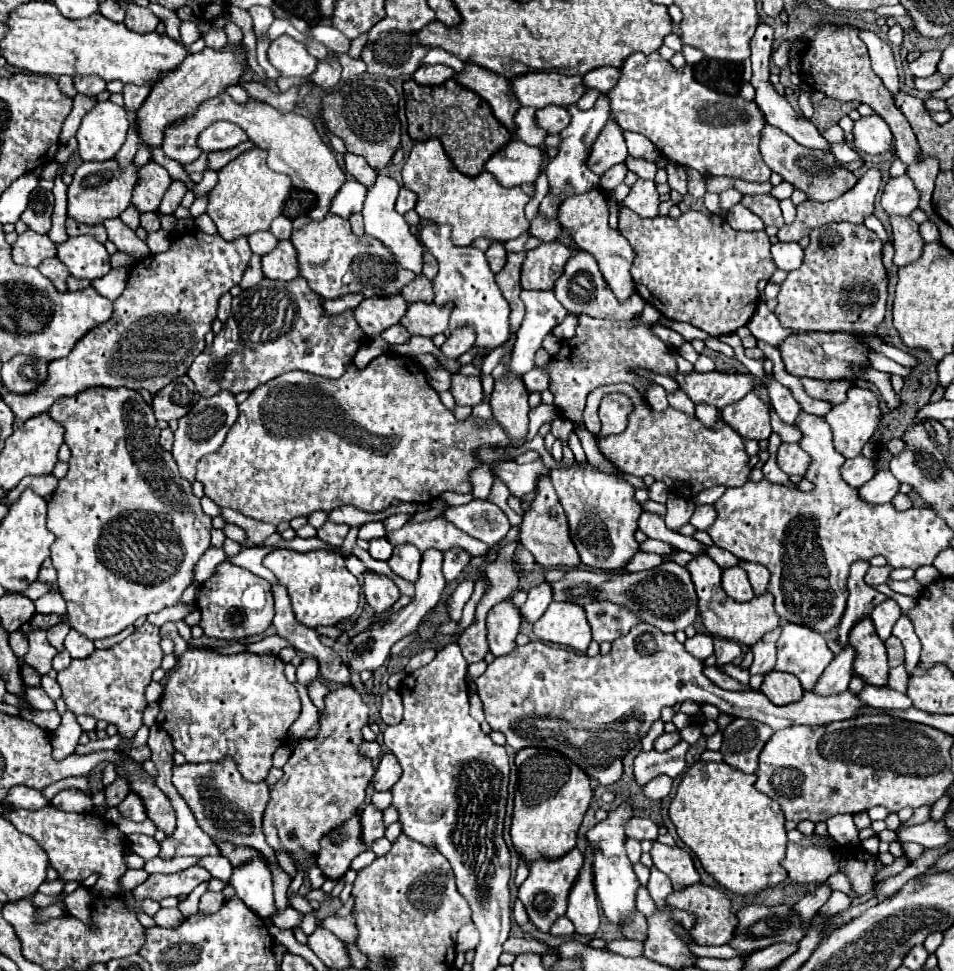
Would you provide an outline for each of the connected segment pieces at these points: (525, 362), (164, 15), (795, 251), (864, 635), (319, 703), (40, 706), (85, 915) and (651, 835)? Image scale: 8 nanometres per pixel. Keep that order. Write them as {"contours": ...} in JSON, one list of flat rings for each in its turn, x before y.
{"contours":[[[522,290,520,294,524,306,526,306,526,316,522,320,522,326,516,334,516,344,514,344,514,350,512,350,512,360,508,364,498,364,494,370,492,370,492,376,498,378,498,376,504,376,506,370,514,370,518,376,522,376,524,372,528,372,530,368,534,368,534,354,536,350,542,346,542,340,546,334,552,332,552,328,556,324,560,324,564,318,566,318,566,310,564,306,556,300,554,292,548,290,548,292,536,292,536,290]],[[150,3,148,8,164,22,166,34,172,39,181,42,179,32,181,20,177,17,176,13,156,3]],[[776,242,772,244,772,258,780,270,792,272,802,264,804,250,798,242]],[[870,618,860,620,852,632,850,642,858,650,858,656,854,660,854,672,866,680,866,684,872,686,886,686,888,684,888,656,886,646,878,638,874,624]],[[316,678,308,684,308,696,314,702,314,706,318,708,318,714,324,712,324,698,328,692,330,692,330,688,324,682,320,682,320,678]],[[26,688,26,700,36,710,56,710,56,702,50,700,42,688]],[[80,886,76,892,66,894,64,904,66,904,68,912,70,912,74,918,82,920,84,924,92,924,92,912,90,912,90,892,88,892,86,888,82,888,82,886]],[[634,816,626,824,626,836,634,836,636,840,656,840,658,826,648,818]]]}

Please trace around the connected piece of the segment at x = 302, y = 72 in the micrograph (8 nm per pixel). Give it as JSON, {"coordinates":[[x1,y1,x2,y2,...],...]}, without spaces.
{"coordinates":[[280,36,268,48,268,60,280,70,282,76,306,78,316,70,318,60,308,54,302,42,296,42,290,36]]}

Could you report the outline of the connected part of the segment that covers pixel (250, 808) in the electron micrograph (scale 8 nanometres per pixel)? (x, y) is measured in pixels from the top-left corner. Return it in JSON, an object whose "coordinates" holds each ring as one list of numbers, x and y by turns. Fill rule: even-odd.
{"coordinates":[[224,758,220,762,204,762,204,764,182,764,172,768,172,784,176,786,178,794,186,800,190,810,194,812,194,818,198,826,214,840,226,840,238,846,252,846,260,850,272,864,272,876,274,876,274,896,278,904,278,912,286,910,286,890,292,882,292,878,278,866,278,860,274,856,274,850,266,844,262,836,262,812,270,798,270,788,266,782,250,784,242,780,236,764,230,758]]}

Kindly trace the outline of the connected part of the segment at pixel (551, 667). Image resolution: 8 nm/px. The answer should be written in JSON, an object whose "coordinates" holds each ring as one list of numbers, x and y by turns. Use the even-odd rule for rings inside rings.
{"coordinates":[[642,622,634,626,624,638,618,638,612,642,612,650,602,656,586,656,578,654,574,650,564,648,548,648,542,642,528,642,526,646,516,646,510,654,498,656,492,664,488,664,486,672,476,678,478,696,482,700,482,708,486,714,486,722,492,730,498,730,506,736,508,744,514,750,520,748,550,748,566,758,570,758,576,766,580,766,592,780,596,780,600,786,616,784,622,778,624,766,622,760,650,730,652,722,660,718,660,710,664,706,674,706,676,702,694,700,698,704,714,704,718,710,728,712,732,716,744,716,752,720,762,720,770,728,780,730,786,726,796,724,828,724,838,720,848,720,862,714,862,708,866,706,862,700,858,700,858,694,846,690,840,694,830,696,818,696,812,692,804,692,802,700,786,706,776,708,762,696,762,692,728,692,712,684,702,674,702,662,686,652,684,644,680,644,674,634,664,634,658,628]]}

